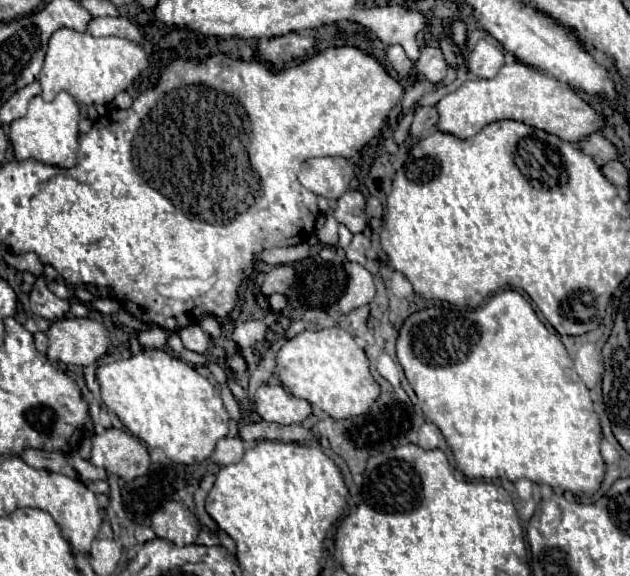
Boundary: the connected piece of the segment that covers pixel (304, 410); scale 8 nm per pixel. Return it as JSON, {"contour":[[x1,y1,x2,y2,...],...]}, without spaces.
{"contour":[[263,385,255,393,255,411,263,421,293,425,303,423,311,415,311,405,287,393,281,385]]}

